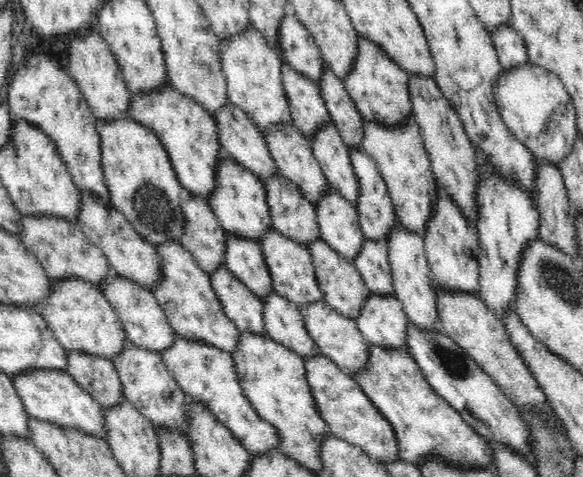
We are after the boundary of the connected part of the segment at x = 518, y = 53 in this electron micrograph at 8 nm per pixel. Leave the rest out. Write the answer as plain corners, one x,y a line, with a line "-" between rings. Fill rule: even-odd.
502,24
500,28
492,30
490,36
498,59
506,71
528,63
529,57
524,37
510,25

